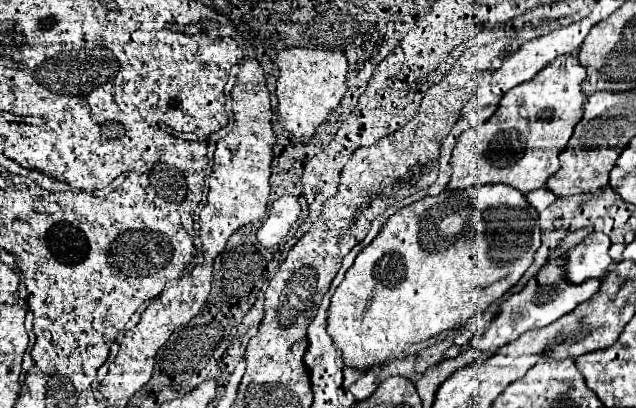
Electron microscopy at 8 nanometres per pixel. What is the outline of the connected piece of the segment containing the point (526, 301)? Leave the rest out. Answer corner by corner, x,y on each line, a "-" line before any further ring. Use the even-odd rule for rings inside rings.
558,255
554,259
548,259
546,265
526,283
526,287
520,293
508,297
500,305
500,309
498,309
496,317
492,319
492,323
484,331
478,331
474,335
472,341
470,341
470,345
476,347
476,349
480,349
480,351
500,349
502,345
516,341
520,337
520,333
524,333
528,329
546,327
552,321
560,319
562,315
570,313
570,309
576,309
576,305
580,305
582,301
588,301
598,291
600,279
590,279
590,281
584,281
582,285
570,285
570,281
566,281
566,277
562,275
564,259
566,259
566,255
-
552,283
558,283
558,297
556,297
556,293
552,289

